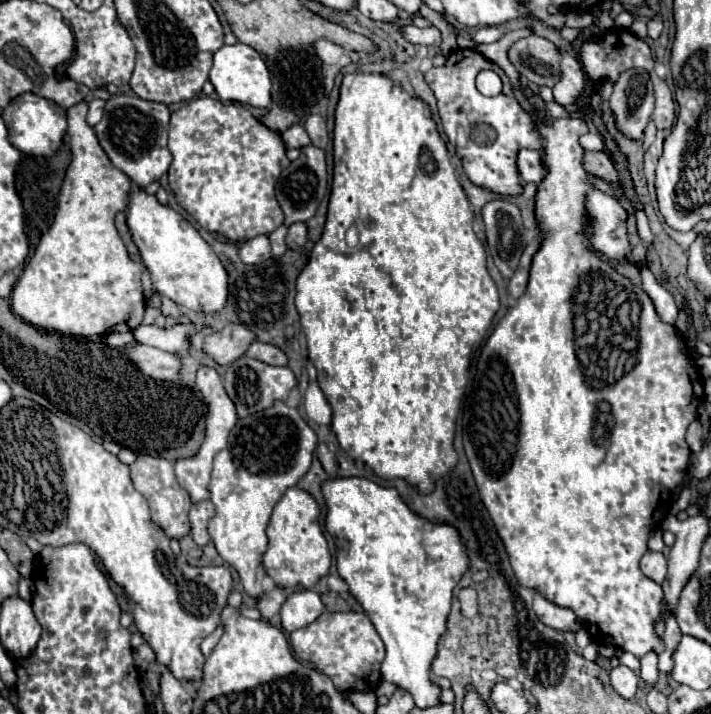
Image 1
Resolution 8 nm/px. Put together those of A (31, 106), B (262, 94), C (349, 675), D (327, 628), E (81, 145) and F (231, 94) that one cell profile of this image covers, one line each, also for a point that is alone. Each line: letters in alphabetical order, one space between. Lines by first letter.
A
B F
C D
E

